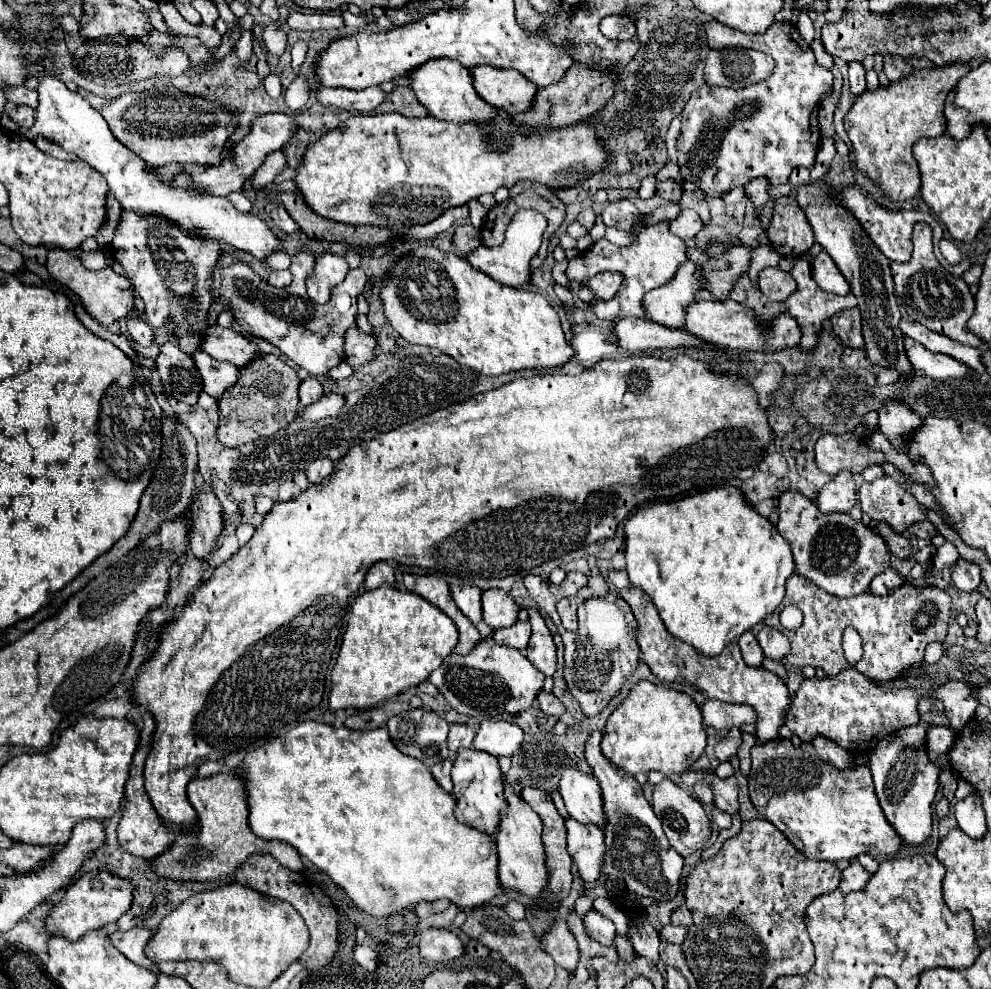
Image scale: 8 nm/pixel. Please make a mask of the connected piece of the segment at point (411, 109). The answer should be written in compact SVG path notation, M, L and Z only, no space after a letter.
M397 86L395 90L391 90L387 94L387 100L383 100L383 104L375 112L399 112L403 116L427 116L427 110L419 104L415 94L405 86Z

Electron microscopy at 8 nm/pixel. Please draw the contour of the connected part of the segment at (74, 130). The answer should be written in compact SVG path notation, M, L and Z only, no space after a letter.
M45 68L43 72L33 72L31 76L39 80L37 86L39 106L37 106L35 126L30 129L20 128L17 134L24 138L45 136L51 142L59 144L63 150L83 158L89 166L101 172L101 176L109 184L109 192L115 194L115 198L125 210L135 210L137 214L165 216L175 224L179 224L183 230L201 234L205 238L223 240L237 250L245 250L253 254L255 258L267 258L271 252L281 250L279 240L261 218L253 214L241 214L239 210L233 208L233 204L227 198L203 196L199 192L191 192L191 180L187 174L179 174L173 188L161 184L155 176L145 172L143 160L135 156L135 152L131 152L111 134L103 116L85 98L81 98L75 90L69 90L57 78L49 76Z

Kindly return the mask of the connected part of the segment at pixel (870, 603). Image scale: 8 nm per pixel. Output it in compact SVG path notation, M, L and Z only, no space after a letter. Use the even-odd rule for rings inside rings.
M793 574L787 580L787 594L781 608L785 604L793 604L803 612L803 626L799 630L785 630L787 638L791 640L791 652L785 656L785 662L797 668L801 666L823 668L829 678L837 676L847 666L847 660L841 650L841 634L847 626L853 626L861 634L865 648L863 658L855 664L855 668L869 680L887 682L897 678L905 668L923 662L925 646L929 642L943 642L947 634L951 596L947 596L947 592L935 586L919 590L905 582L901 588L897 588L887 596L875 596L871 592L863 592L853 598L835 598L833 594L827 594L821 588L817 588L805 576ZM927 602L935 606L937 616L925 630L917 630L913 626L915 616L923 610Z

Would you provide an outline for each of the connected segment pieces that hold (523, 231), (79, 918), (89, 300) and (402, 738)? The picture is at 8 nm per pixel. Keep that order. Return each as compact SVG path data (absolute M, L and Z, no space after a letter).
M519 210L507 227L505 242L501 246L495 246L495 248L487 248L487 246L475 248L473 252L467 254L467 262L475 270L485 272L487 276L491 276L497 282L503 282L503 284L521 288L531 278L531 274L529 274L529 260L535 256L535 250L541 246L543 228L547 228L547 220L545 220L545 216L541 212L535 212L535 210Z
M93 870L83 874L75 884L65 888L63 900L51 906L51 912L45 920L45 932L49 936L63 936L71 942L77 942L83 934L91 930L99 930L111 922L117 922L131 906L133 900L133 884L123 880L107 870Z
M61 248L49 250L45 268L55 280L63 282L67 288L71 288L81 298L85 312L101 326L111 326L113 322L119 322L119 320L131 316L135 310L135 292L133 292L131 280L127 276L113 272L113 268L103 268L103 270L91 272L81 264L81 260L77 256L73 256L67 250L61 250Z
M411 708L405 710L393 718L389 718L387 722L387 730L389 736L393 740L393 744L407 756L421 760L427 768L443 762L445 758L449 758L449 748L447 748L447 722L437 714L437 712L429 712L423 708Z

